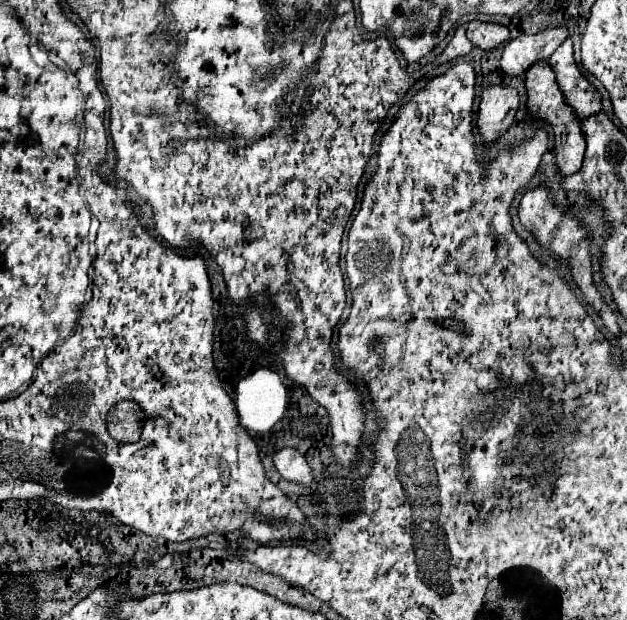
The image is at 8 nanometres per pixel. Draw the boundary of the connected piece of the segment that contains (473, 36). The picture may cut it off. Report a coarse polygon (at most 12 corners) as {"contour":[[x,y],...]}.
{"contour":[[471,20],[467,36],[483,50],[509,40],[503,24]]}

